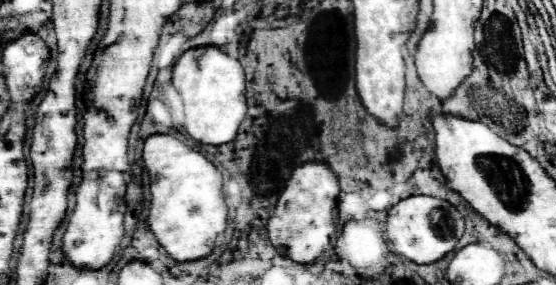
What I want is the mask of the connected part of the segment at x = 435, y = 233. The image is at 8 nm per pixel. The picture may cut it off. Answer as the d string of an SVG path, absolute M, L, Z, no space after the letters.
M409 196L389 210L387 238L393 250L415 264L431 264L451 252L465 232L465 220L447 200L433 196Z

